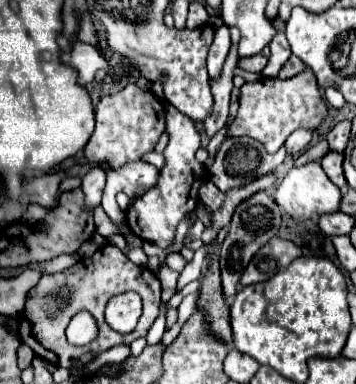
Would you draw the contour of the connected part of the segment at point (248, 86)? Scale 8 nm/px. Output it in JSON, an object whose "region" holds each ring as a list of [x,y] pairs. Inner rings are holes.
{"region":[[[309,67],[287,81],[261,77],[259,81],[245,83],[241,87],[239,111],[233,127],[229,129],[229,135],[253,137],[261,141],[269,153],[275,153],[295,129],[305,127],[309,131],[315,131],[327,119],[327,113],[327,101],[323,99],[315,75],[313,71],[309,71]]]}

